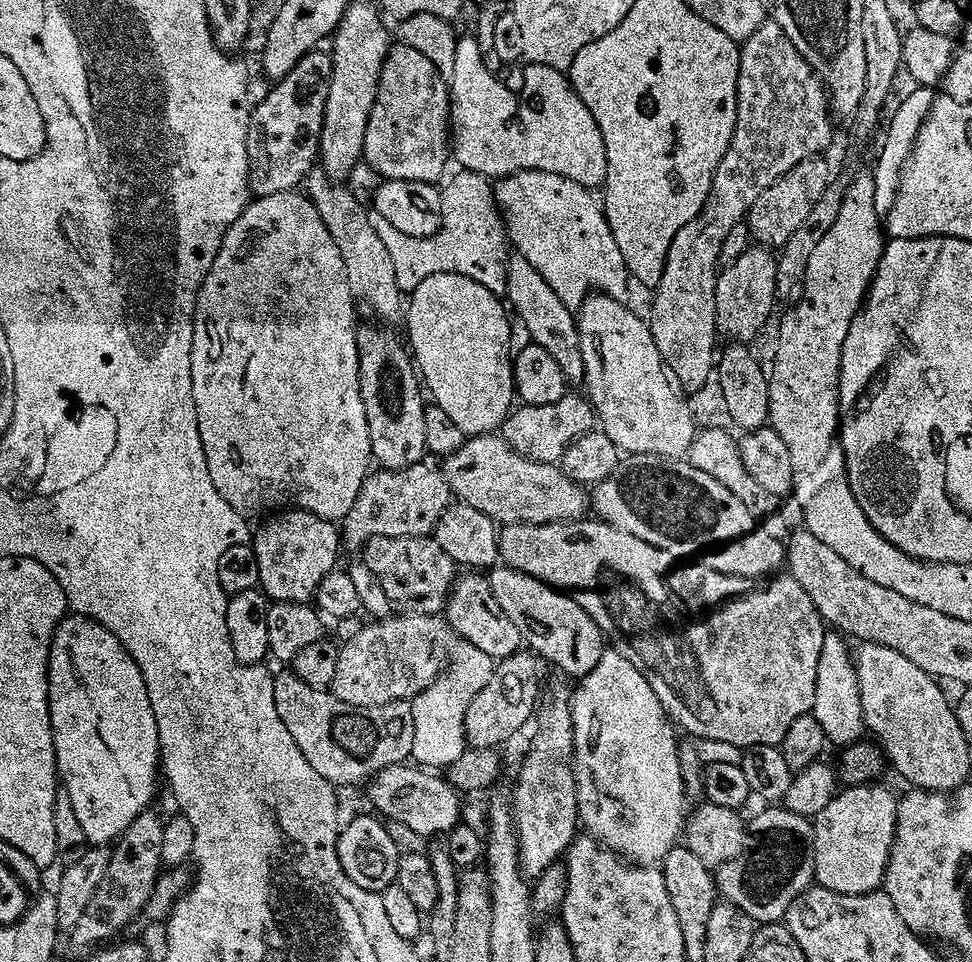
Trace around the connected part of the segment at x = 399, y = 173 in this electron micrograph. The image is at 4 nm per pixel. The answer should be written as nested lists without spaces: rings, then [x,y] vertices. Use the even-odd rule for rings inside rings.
[[[397,43],[389,51],[382,66],[374,110],[366,126],[363,163],[369,164],[384,180],[409,180],[423,184],[436,184],[448,160],[450,164],[450,112],[447,107],[439,108],[440,100],[447,101],[449,96],[449,85],[436,71],[430,58],[418,54],[418,50],[410,50],[406,45]]]

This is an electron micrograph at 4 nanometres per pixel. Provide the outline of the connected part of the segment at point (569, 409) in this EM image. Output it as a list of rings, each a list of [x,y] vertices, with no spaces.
[[[566,394],[558,402],[550,402],[550,406],[524,404],[517,407],[504,421],[502,429],[504,443],[513,448],[519,456],[525,456],[527,460],[539,464],[559,465],[569,446],[578,438],[593,431],[598,424],[596,410],[592,407],[591,400],[580,396]]]

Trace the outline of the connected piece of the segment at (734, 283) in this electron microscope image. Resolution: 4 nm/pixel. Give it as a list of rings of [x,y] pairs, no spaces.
[[[753,247],[753,252],[744,252],[728,269],[716,277],[716,331],[728,342],[752,342],[756,335],[768,324],[772,311],[776,308],[776,260],[771,251],[763,247]]]

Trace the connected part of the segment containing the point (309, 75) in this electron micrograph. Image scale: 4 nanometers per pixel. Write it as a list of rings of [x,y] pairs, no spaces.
[[[317,50],[303,56],[286,79],[261,104],[252,109],[248,124],[248,144],[304,144],[304,132],[322,134],[324,107],[328,97],[328,80],[332,74],[332,58],[327,51]]]

